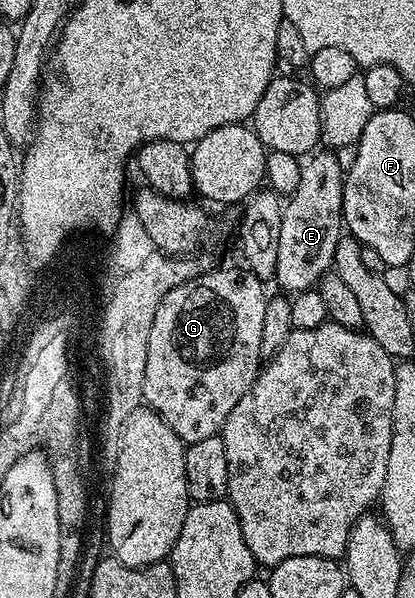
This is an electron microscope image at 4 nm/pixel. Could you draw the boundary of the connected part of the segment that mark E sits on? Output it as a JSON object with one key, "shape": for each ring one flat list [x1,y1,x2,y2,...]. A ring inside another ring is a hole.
{"shape":[[321,148,302,161,299,188,288,195,280,225,279,258,276,284,285,292,312,290,324,274,333,270,335,248,343,237,343,188,345,170,343,162,332,149]]}

